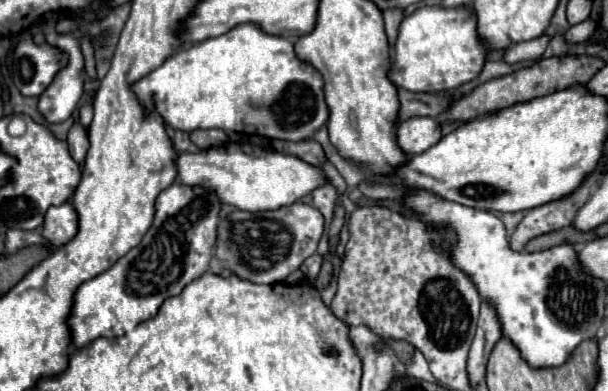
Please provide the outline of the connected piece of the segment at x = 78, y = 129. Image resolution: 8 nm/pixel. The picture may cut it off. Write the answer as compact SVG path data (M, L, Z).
M73 124L73 128L69 130L67 144L69 144L69 154L73 156L73 160L77 164L83 164L85 162L85 154L89 150L89 140L87 140L87 132L83 130L81 124Z

